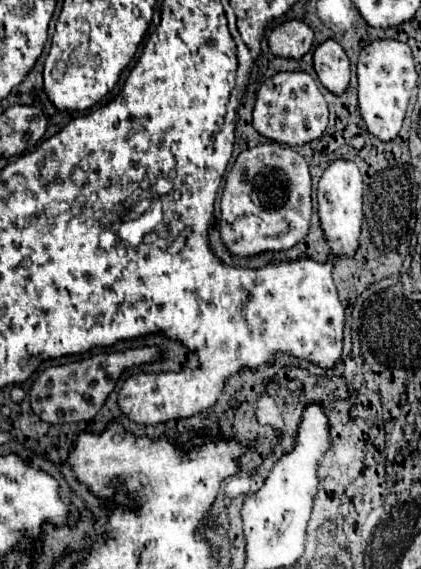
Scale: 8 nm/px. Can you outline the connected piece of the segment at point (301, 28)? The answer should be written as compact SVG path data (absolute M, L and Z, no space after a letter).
M289 20L273 28L269 48L279 58L303 58L313 48L313 30L301 20Z

